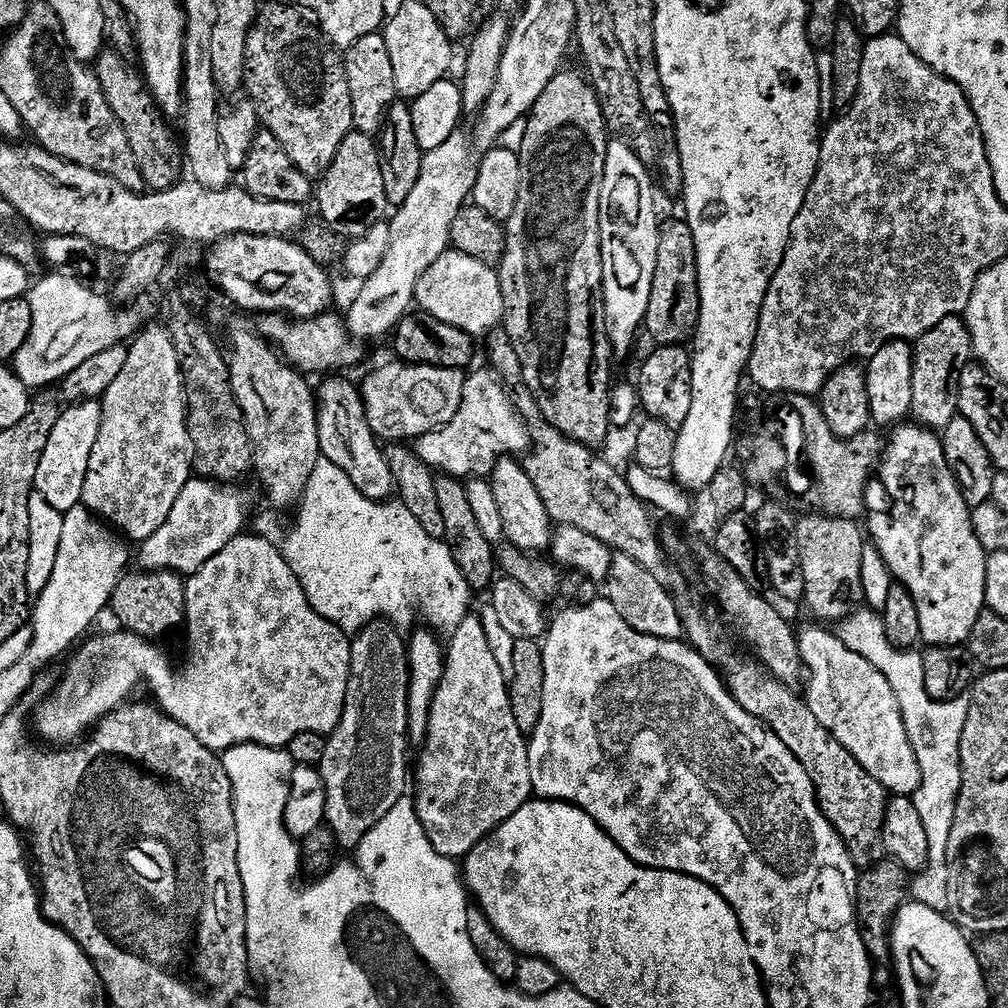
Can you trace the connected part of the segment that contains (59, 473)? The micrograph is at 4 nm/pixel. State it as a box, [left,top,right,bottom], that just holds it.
[35,399,102,514]

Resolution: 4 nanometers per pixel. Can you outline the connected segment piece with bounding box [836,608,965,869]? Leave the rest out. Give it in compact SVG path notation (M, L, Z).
M870 608L863 609L858 614L854 612L844 618L836 633L852 652L860 654L887 678L896 694L915 758L921 768L921 784L913 793L912 799L928 838L929 865L941 869L946 862L964 778L961 755L956 753L956 742L962 742L958 732L965 730L962 714L960 710L956 710L958 714L954 714L954 710L948 710L948 700L936 700L928 694L923 655L916 650L895 646L890 639L885 617Z

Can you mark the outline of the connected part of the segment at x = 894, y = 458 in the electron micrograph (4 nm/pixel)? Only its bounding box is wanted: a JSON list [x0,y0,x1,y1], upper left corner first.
[872,426,989,650]

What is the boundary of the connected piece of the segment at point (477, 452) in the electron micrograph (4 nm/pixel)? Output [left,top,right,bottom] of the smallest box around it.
[414,370,533,478]

